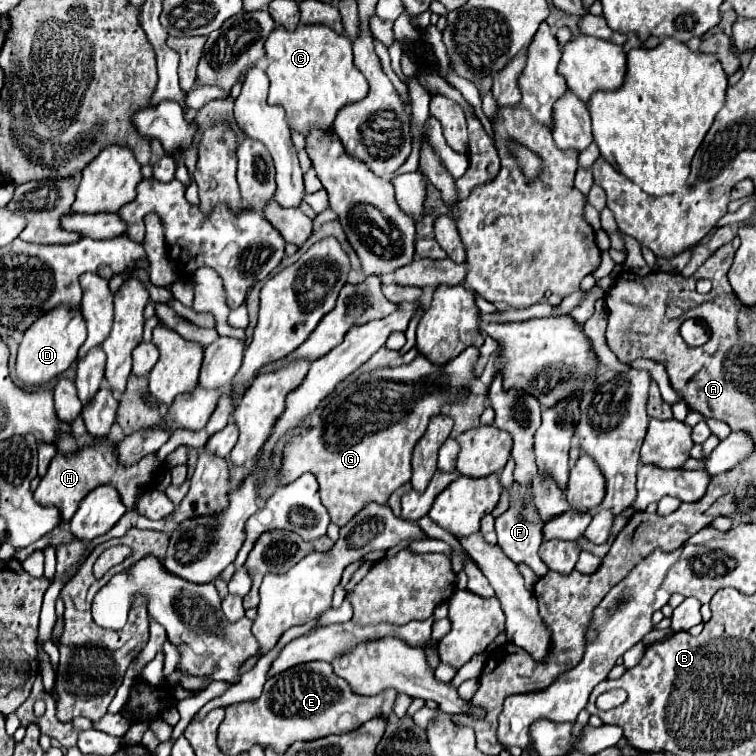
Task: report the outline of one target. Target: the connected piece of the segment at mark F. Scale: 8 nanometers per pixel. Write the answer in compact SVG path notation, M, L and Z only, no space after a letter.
M513 484L511 506L505 514L495 520L495 532L499 538L499 548L515 562L527 564L537 576L547 574L547 566L541 562L537 550L541 544L541 528L543 522L539 520L533 508L523 506L523 498L519 494L519 484Z

